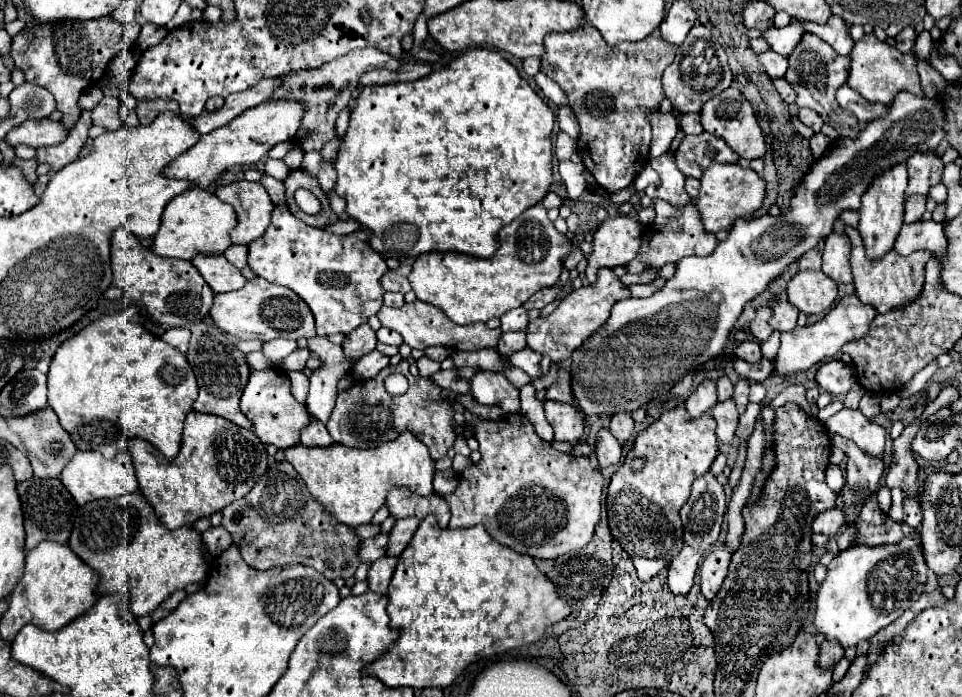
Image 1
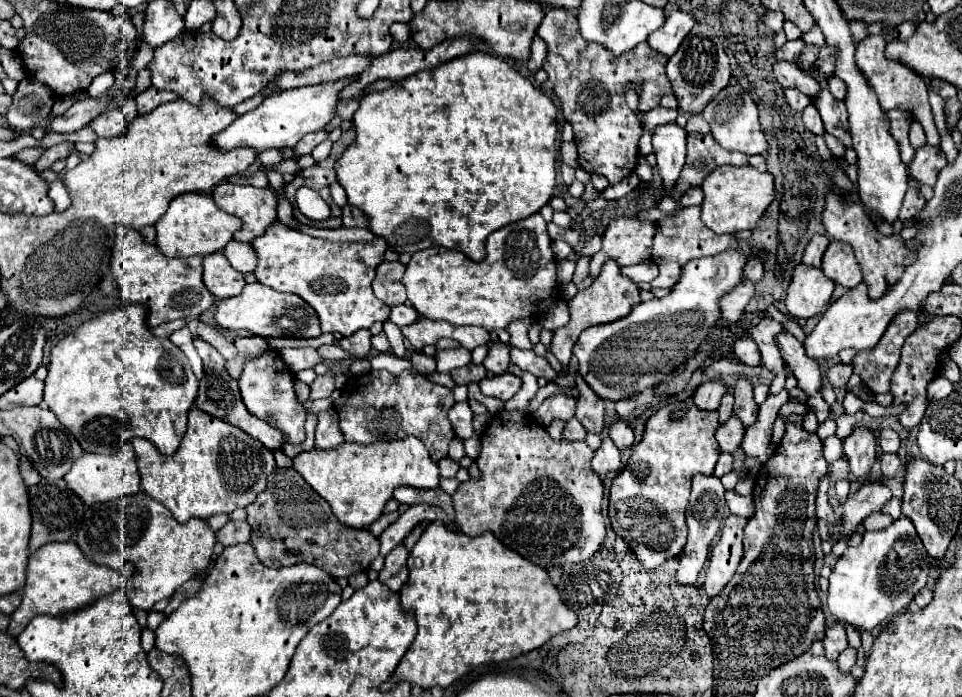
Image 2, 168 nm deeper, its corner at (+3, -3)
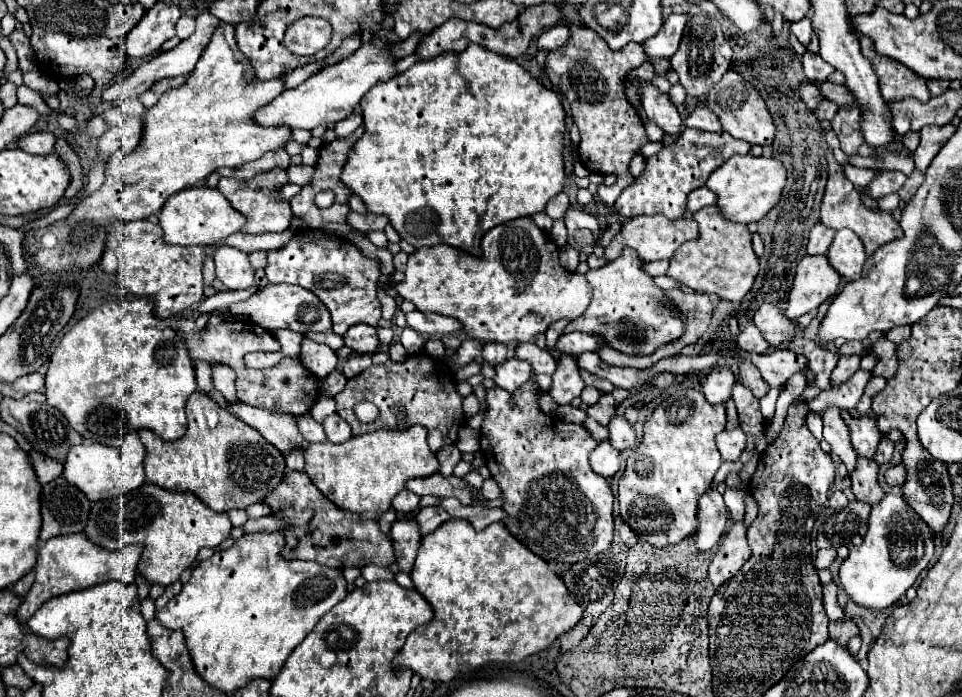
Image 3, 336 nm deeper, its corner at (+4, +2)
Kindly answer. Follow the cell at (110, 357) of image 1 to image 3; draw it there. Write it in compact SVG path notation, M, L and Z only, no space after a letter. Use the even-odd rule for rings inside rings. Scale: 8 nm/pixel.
M149 298L111 300L89 312L61 338L45 374L47 402L57 408L85 440L107 446L115 446L119 438L139 428L149 428L169 442L181 438L187 430L185 402L195 390L195 370L181 334L167 322L155 318Z

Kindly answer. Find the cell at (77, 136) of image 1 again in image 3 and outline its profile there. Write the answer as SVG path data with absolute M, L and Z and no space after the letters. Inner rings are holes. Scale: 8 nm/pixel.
M47 130L31 132L31 134L25 134L23 138L19 138L17 146L29 154L51 154L53 146L55 146L55 136Z

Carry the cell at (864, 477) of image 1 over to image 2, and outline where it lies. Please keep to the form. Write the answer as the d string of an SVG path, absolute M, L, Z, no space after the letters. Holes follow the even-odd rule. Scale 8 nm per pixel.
M858 427L848 439L844 439L844 453L848 457L850 471L864 477L878 459L878 441L870 429Z

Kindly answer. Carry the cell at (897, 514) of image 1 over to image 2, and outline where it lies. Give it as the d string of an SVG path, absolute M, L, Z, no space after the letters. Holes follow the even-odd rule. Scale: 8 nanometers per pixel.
M908 517L892 521L882 531L866 531L862 543L848 547L836 561L830 575L828 609L844 625L860 631L872 631L904 613L916 593L926 585L930 557Z

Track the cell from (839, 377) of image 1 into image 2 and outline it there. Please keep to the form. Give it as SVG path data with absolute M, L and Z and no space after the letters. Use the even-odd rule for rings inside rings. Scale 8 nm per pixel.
M838 363L838 365L834 365L834 367L830 367L830 369L828 369L826 379L830 381L830 385L832 385L832 387L842 389L842 387L846 385L846 381L850 379L850 375L852 375L852 365Z

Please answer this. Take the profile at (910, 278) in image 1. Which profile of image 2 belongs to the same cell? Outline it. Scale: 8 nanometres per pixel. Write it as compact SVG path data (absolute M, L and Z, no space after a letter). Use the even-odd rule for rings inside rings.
M830 191L826 197L826 209L822 213L822 223L832 239L846 241L852 245L852 249L856 253L856 261L864 275L864 283L868 285L870 299L882 297L898 281L898 277L902 275L902 269L916 261L916 255L912 251L908 251L896 237L886 237L876 231L874 223L868 219L868 215L860 203L844 201L842 195L838 195L834 191Z

